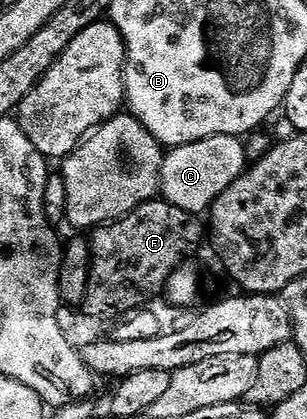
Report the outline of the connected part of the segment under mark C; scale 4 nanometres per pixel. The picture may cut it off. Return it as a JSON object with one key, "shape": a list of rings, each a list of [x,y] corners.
{"shape":[[[217,135],[201,139],[197,143],[176,145],[163,158],[162,200],[189,211],[203,215],[210,210],[215,201],[248,168],[247,149],[238,137]]]}

